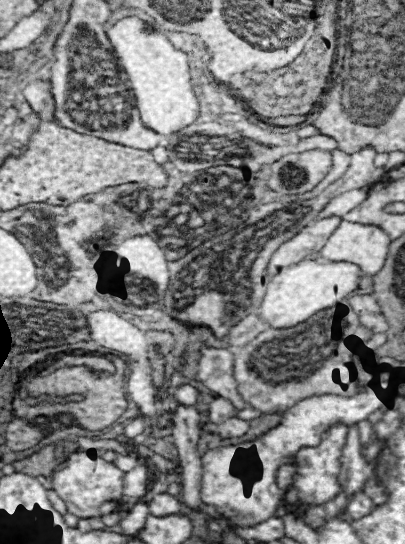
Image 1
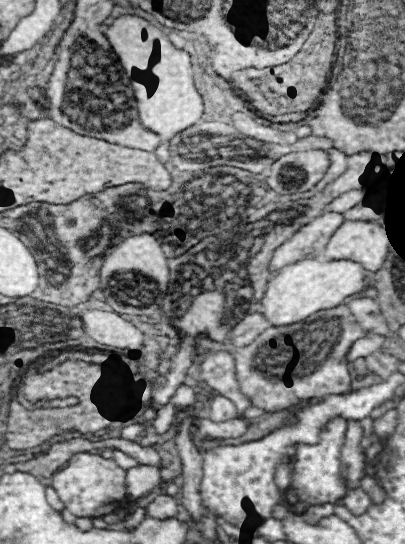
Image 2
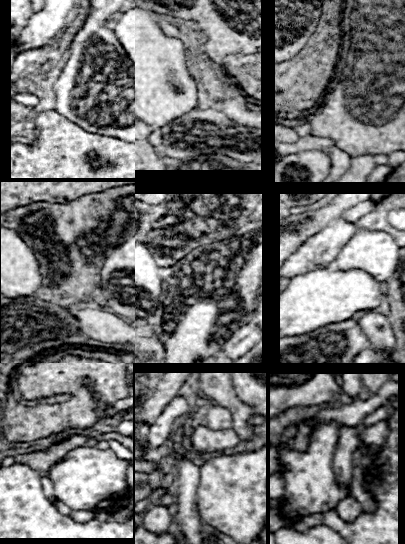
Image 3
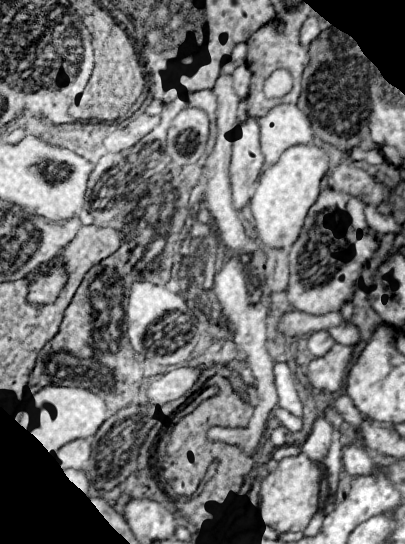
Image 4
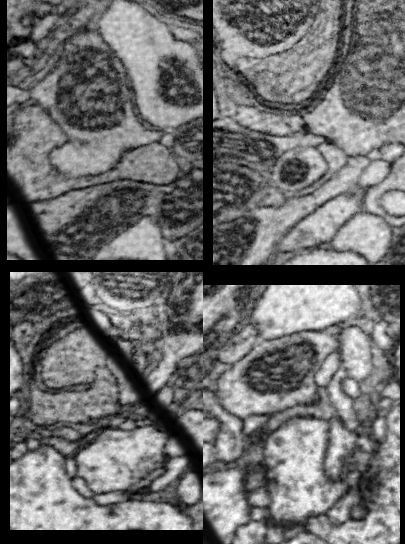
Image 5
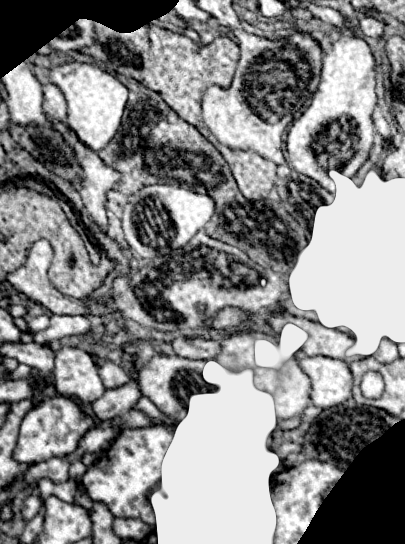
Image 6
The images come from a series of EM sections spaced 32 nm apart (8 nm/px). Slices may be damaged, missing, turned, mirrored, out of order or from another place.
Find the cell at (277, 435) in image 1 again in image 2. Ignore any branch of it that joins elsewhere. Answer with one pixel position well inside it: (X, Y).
(238, 485)

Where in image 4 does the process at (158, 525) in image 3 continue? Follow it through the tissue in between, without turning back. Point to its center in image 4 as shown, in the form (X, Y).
(356, 461)

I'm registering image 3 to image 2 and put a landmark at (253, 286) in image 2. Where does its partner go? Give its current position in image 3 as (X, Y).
(245, 299)

